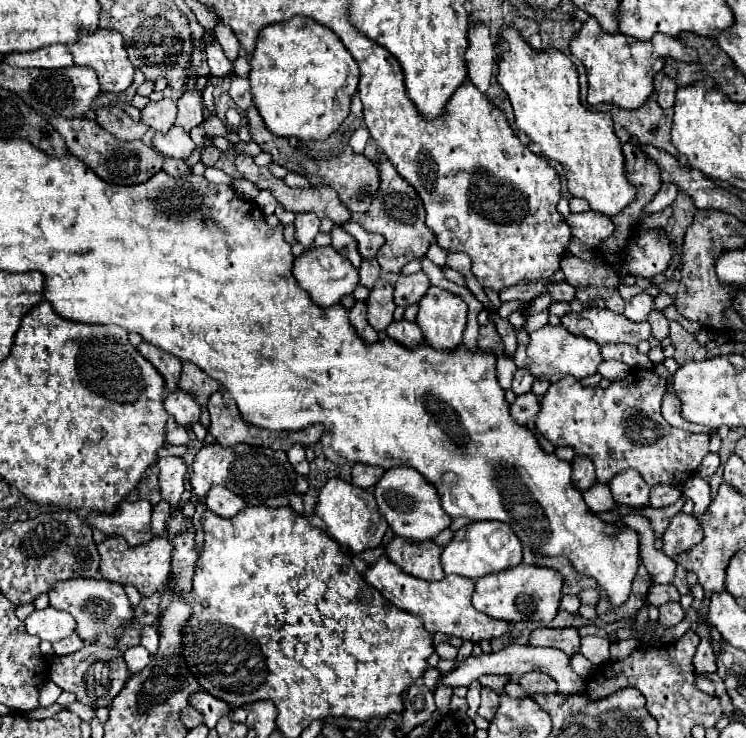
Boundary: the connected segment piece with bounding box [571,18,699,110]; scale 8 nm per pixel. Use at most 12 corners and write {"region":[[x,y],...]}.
{"region":[[595,18],[571,40],[587,102],[641,108],[667,58],[697,52],[665,34],[641,42]]}

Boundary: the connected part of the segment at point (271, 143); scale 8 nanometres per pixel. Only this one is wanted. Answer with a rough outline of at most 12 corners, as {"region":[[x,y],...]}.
{"region":[[247,108],[251,140],[273,162],[333,188],[351,214],[363,214],[379,188],[377,164],[347,148],[311,160],[267,132]]}

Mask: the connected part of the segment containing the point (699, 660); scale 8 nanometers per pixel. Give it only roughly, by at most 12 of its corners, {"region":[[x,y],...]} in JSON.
{"region":[[709,622],[695,632],[701,644],[693,656],[695,674],[715,672],[715,652],[711,648]]}

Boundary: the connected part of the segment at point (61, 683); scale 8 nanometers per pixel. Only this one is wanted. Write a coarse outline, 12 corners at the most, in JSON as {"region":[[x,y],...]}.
{"region":[[99,644],[53,658],[59,688],[91,708],[129,678],[123,654]]}

